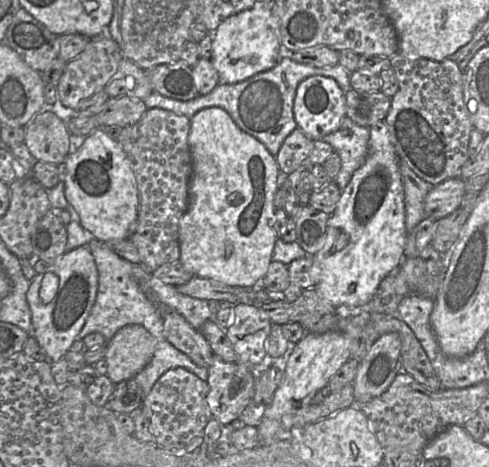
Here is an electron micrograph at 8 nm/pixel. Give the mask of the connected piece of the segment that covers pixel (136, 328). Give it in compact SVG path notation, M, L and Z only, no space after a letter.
M127 325L108 341L107 375L114 384L134 378L151 361L158 340L142 325Z

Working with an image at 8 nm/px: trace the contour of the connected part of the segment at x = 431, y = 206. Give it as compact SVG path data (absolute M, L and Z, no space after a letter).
M460 177L433 186L425 198L425 217L439 220L449 215L460 207L465 194L465 180Z

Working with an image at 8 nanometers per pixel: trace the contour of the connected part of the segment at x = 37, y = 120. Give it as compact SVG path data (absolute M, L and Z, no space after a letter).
M44 107L25 127L24 143L36 161L59 165L69 155L70 136L65 122Z

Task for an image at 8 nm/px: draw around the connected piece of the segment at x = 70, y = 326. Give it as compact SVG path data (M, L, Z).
M88 245L66 251L31 280L26 298L31 311L33 337L48 360L64 358L70 350L95 303L97 290L98 271Z

